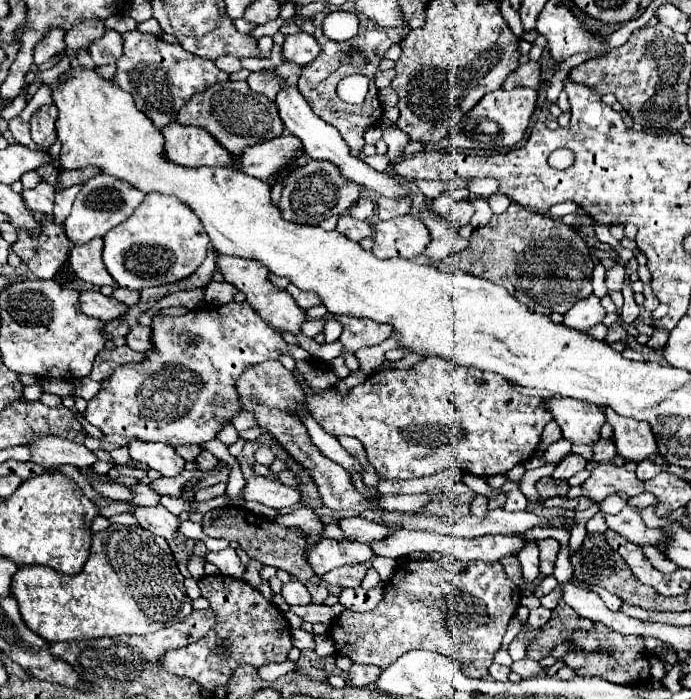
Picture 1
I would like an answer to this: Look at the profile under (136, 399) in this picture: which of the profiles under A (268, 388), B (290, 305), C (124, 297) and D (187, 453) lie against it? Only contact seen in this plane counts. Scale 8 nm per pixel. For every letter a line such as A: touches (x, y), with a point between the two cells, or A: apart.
A: touches (244, 372)
B: touches (261, 317)
C: apart
D: touches (187, 444)

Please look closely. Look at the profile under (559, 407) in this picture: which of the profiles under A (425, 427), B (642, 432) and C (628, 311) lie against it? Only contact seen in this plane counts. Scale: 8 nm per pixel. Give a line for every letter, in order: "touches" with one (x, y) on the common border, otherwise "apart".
A: touches (548, 409)
B: touches (605, 414)
C: apart

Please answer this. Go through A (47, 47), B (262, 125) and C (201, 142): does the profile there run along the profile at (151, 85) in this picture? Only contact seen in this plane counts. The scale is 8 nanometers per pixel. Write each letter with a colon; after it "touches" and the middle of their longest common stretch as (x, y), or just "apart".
A: apart
B: touches (195, 94)
C: touches (169, 124)

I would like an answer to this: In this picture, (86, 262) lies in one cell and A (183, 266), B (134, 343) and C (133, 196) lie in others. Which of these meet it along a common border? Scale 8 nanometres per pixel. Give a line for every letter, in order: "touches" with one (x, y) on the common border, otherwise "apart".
A: touches (105, 265)
B: apart
C: touches (87, 242)

